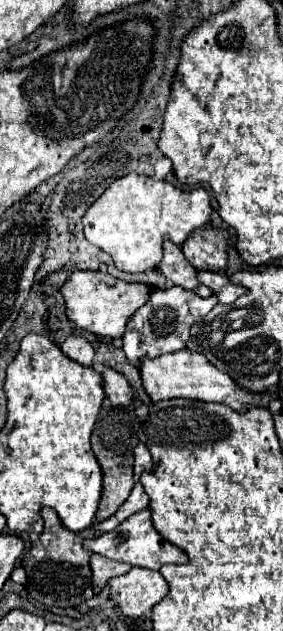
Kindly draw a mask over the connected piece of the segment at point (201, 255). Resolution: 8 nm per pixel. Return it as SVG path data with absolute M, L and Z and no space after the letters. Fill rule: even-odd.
M207 226L197 228L189 234L189 238L183 242L181 250L189 264L195 270L211 270L211 272L223 272L227 266L227 240L219 238L221 232Z

